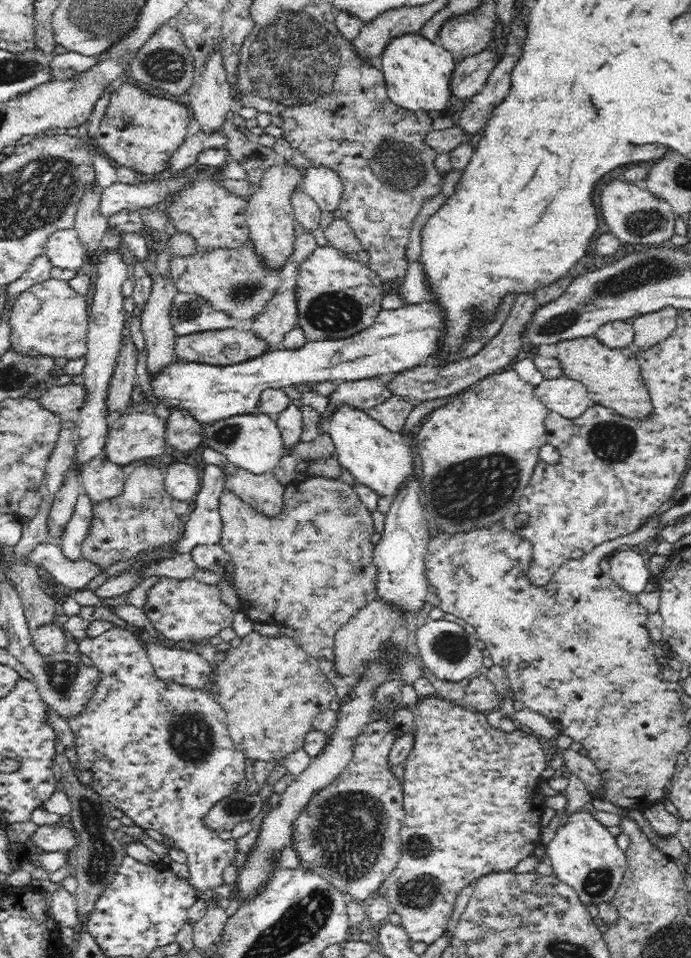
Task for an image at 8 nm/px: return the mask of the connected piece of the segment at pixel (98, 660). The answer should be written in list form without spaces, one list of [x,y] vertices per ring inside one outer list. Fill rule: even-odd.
[[[112,624],[106,632],[102,632],[100,636],[95,638],[86,637],[77,641],[79,651],[78,653],[83,655],[87,660],[96,664],[102,671],[104,671],[104,680],[100,682],[90,706],[88,706],[88,712],[82,714],[82,717],[68,722],[71,730],[74,732],[76,741],[75,751],[78,753],[78,759],[80,759],[80,782],[86,787],[96,790],[100,793],[104,799],[112,803],[114,807],[119,808],[134,820],[138,826],[148,829],[152,828],[160,832],[160,834],[168,837],[172,837],[176,841],[176,848],[182,849],[187,856],[188,865],[188,886],[194,893],[196,892],[208,892],[223,884],[222,874],[224,869],[230,865],[234,854],[236,853],[236,842],[230,840],[230,842],[224,842],[217,837],[217,833],[208,830],[202,824],[199,819],[217,800],[224,798],[225,794],[236,790],[238,783],[245,778],[244,777],[244,758],[245,756],[236,750],[234,743],[229,736],[229,727],[227,724],[225,712],[212,700],[211,693],[205,690],[190,690],[178,686],[177,684],[162,682],[157,679],[157,676],[152,671],[152,666],[147,654],[147,650],[144,650],[140,645],[138,638],[131,632],[129,624]]]

